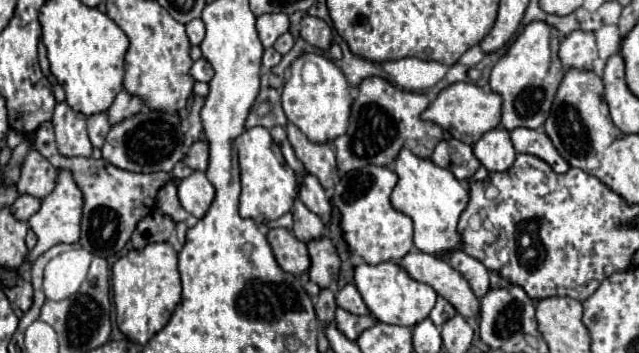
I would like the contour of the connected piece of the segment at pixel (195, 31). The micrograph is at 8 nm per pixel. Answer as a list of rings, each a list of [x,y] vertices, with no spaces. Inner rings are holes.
[[[194,19],[186,25],[186,33],[188,33],[188,39],[190,39],[190,45],[192,47],[198,47],[204,39],[204,23],[200,19]]]

